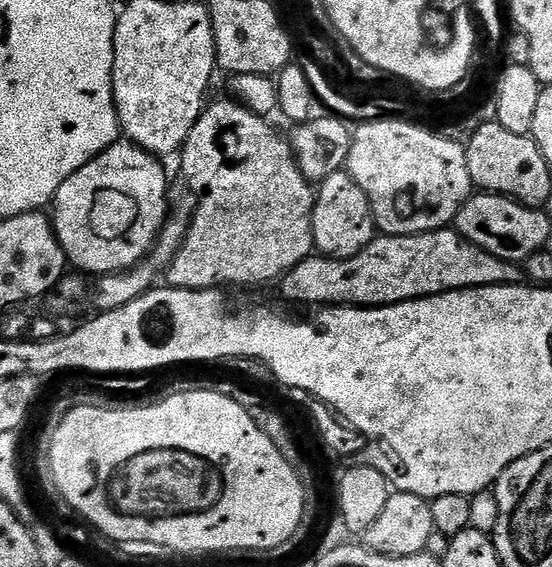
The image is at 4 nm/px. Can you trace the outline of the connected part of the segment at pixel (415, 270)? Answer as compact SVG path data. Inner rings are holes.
M451 227L436 232L423 232L413 236L377 235L357 256L345 260L313 254L294 266L279 281L280 292L288 300L301 300L315 306L359 306L381 308L383 304L401 304L407 300L420 300L424 296L437 296L443 292L456 293L459 288L485 288L491 284L519 284L522 272L513 261L500 260L486 250L470 243L465 236Z

